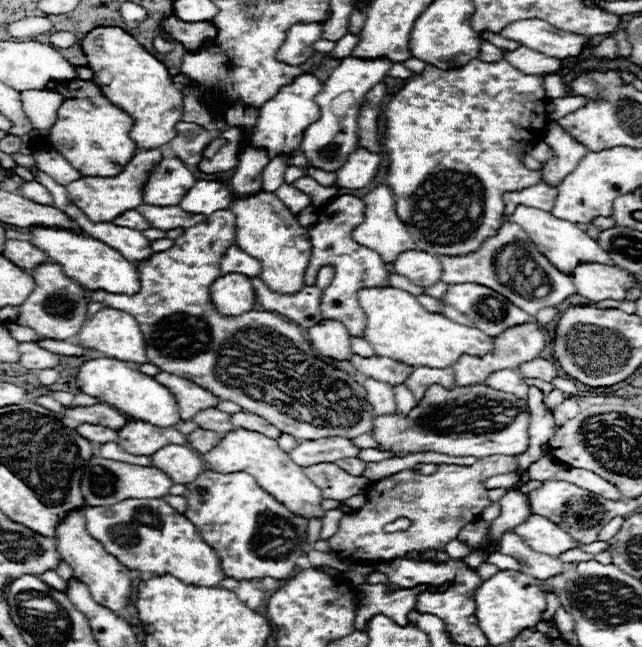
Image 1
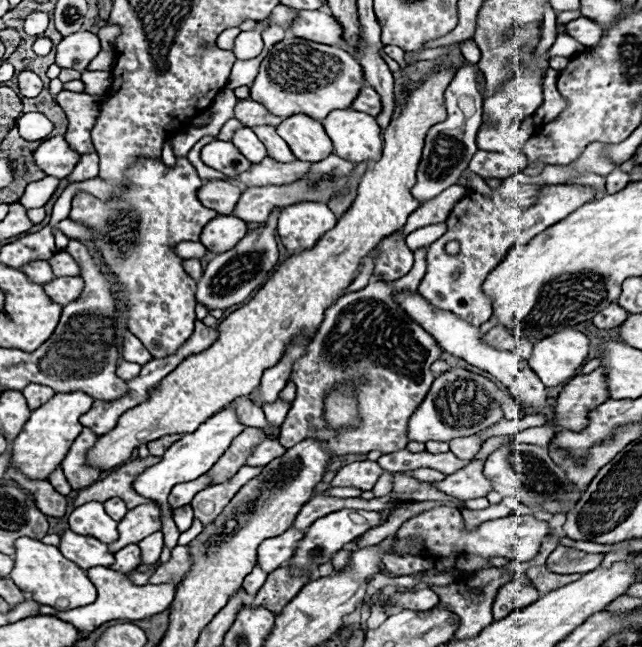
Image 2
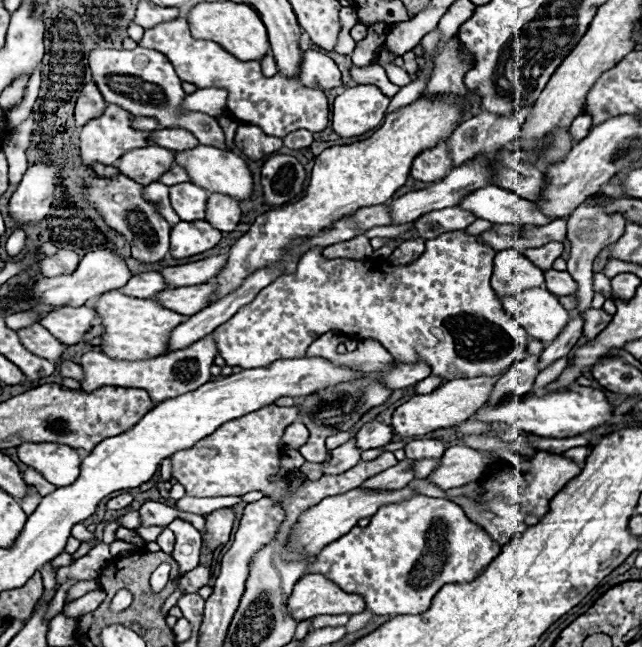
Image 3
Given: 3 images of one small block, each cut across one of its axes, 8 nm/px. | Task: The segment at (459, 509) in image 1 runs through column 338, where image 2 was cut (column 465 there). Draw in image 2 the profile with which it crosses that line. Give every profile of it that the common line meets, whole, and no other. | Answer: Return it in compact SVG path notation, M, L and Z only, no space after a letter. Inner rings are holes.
M436 506L432 510L424 510L418 516L408 518L396 532L396 538L400 540L420 538L422 546L426 546L426 554L432 558L446 558L450 554L476 554L482 558L502 556L508 560L532 560L538 554L544 536L548 536L548 522L536 520L528 514L514 514L508 518L490 520L468 532L460 510L450 506Z

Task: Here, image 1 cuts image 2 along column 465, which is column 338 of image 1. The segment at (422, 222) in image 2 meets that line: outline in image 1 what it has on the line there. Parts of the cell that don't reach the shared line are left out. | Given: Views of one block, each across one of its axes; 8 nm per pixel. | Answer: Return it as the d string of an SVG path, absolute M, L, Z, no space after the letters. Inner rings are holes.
M296 180L294 186L310 196L314 208L322 208L322 204L330 204L330 200L336 200L340 194L338 186L320 186L316 180Z

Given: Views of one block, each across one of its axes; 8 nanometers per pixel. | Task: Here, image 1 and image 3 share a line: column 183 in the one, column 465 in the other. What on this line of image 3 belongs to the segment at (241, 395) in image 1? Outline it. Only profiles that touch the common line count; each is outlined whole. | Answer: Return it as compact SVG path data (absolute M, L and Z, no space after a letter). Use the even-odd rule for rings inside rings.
M460 230L458 232L446 232L446 234L440 234L440 236L432 238L432 240L426 240L426 252L418 260L414 260L412 264L406 264L406 266L390 266L388 262L374 262L374 260L360 260L358 262L358 260L348 260L348 258L324 260L322 258L322 248L312 248L300 258L298 268L296 268L294 274L284 274L284 276L280 276L280 280L274 280L268 288L260 290L260 294L252 300L252 304L246 304L228 322L224 322L220 328L216 328L214 338L218 342L218 352L226 360L228 366L262 368L262 366L272 364L274 360L280 360L280 358L303 358L306 356L307 348L320 334L330 332L330 330L340 330L340 332L344 332L348 336L354 336L358 340L372 338L372 340L380 342L400 362L424 360L424 362L430 364L432 374L442 376L444 380L474 378L474 376L494 376L498 372L508 370L512 364L516 364L516 360L524 360L526 358L526 342L528 342L524 328L520 328L520 324L516 324L516 320L512 320L512 316L508 316L508 312L504 310L504 306L500 304L500 300L496 298L496 294L492 292L492 288L488 284L490 274L492 274L494 254L496 252L490 246L478 242L478 236L470 236L470 234L460 232Z

